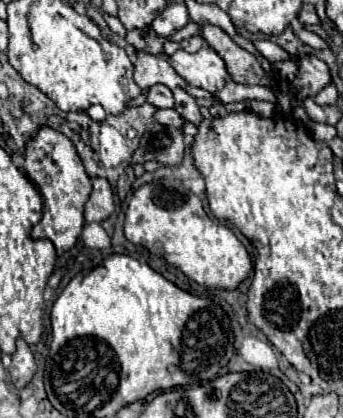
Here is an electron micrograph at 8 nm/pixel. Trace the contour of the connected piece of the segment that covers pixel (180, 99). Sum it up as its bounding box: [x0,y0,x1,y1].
[172,88,204,126]

